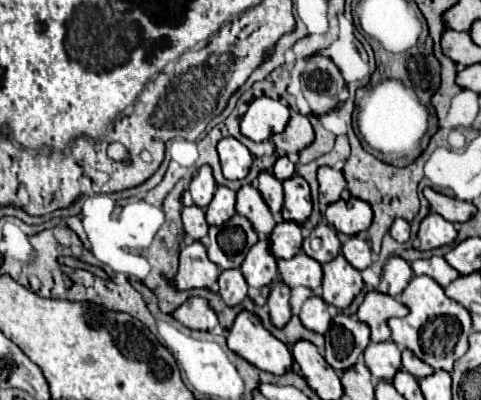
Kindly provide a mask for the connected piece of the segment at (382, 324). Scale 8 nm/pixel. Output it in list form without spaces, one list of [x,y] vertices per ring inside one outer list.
[[[370,290],[356,314],[360,320],[364,320],[370,326],[372,340],[380,342],[380,340],[388,340],[392,334],[388,320],[392,316],[406,316],[408,312],[410,308],[400,300],[396,300],[394,296],[384,294],[380,290]]]

